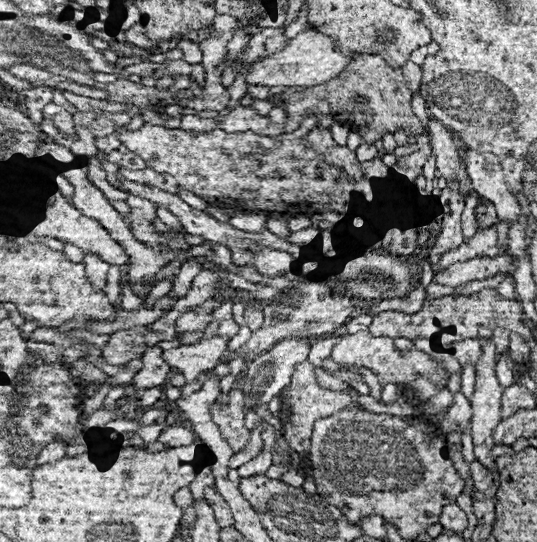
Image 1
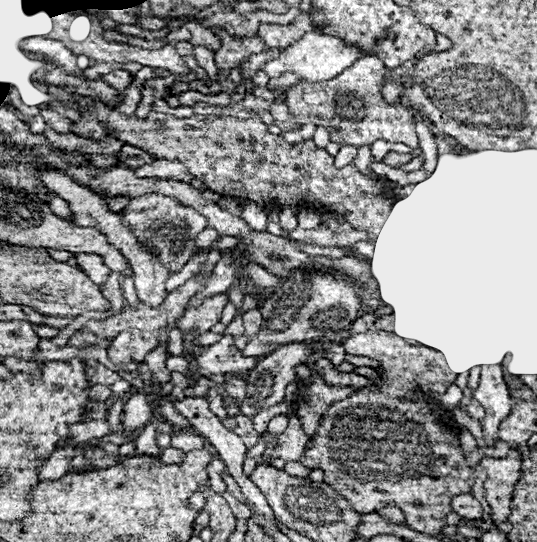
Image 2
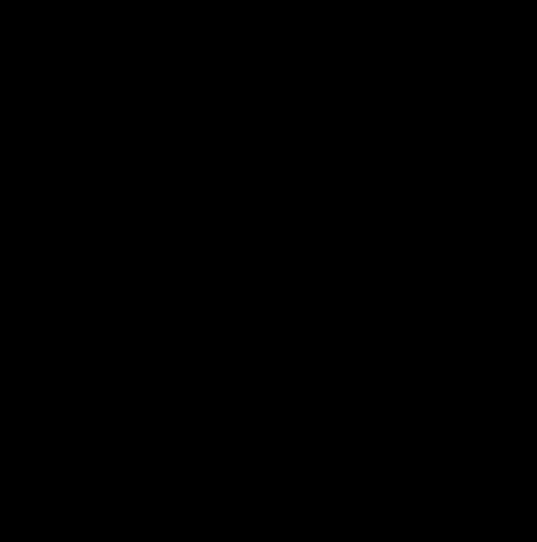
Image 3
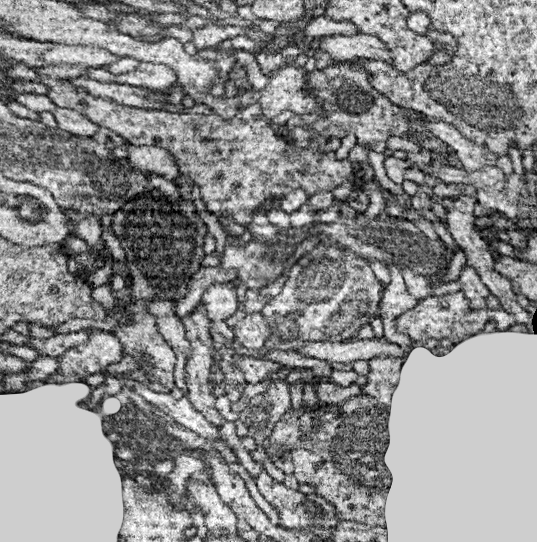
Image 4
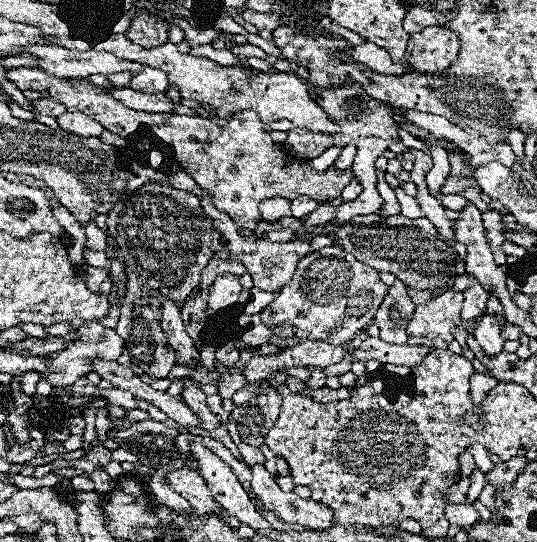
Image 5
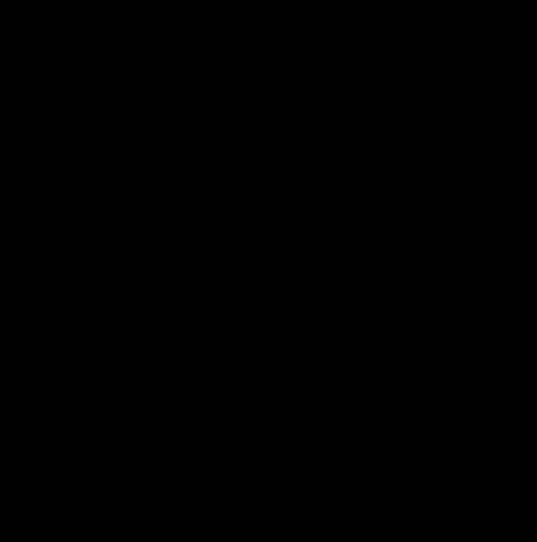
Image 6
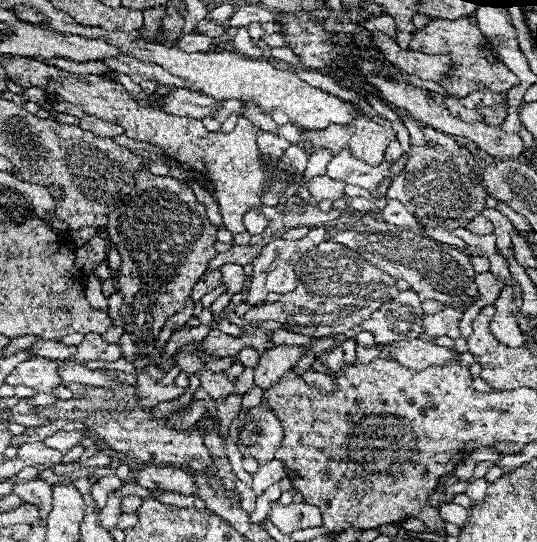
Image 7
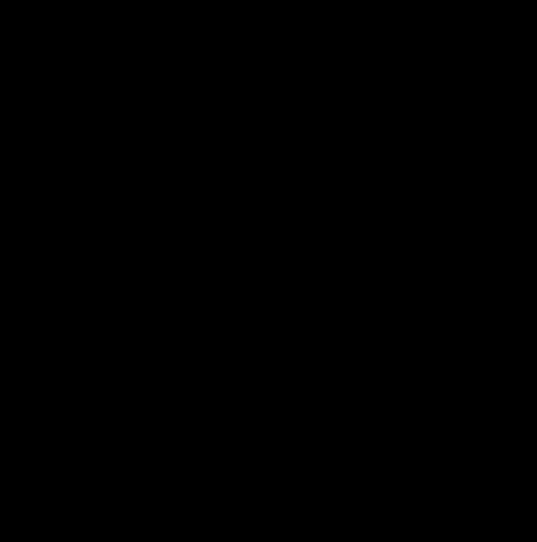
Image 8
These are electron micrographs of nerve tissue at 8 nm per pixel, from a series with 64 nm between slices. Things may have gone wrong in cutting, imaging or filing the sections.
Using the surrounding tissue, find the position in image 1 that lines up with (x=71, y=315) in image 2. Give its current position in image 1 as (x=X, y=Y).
(x=61, y=318)

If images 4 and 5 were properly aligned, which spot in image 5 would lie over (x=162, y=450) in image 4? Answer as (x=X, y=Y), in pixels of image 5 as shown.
(x=153, y=445)

